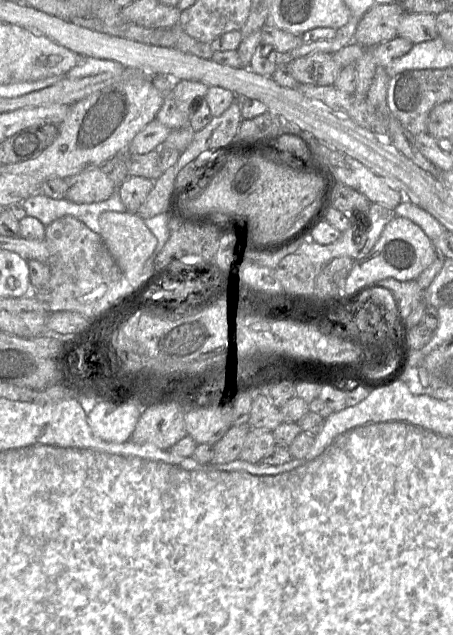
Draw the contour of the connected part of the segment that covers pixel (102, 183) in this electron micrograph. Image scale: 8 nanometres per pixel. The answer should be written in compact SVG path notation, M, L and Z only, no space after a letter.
M88 168L82 172L64 179L67 183L68 190L66 199L74 203L94 203L107 200L116 192L115 183L98 168Z

